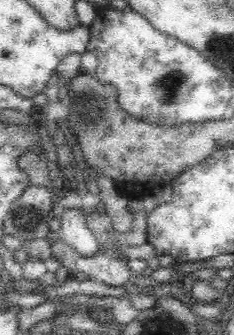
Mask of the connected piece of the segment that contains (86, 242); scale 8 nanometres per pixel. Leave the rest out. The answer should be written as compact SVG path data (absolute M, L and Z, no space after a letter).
M66 208L61 218L61 239L83 257L98 253L97 234L88 228L82 208Z

